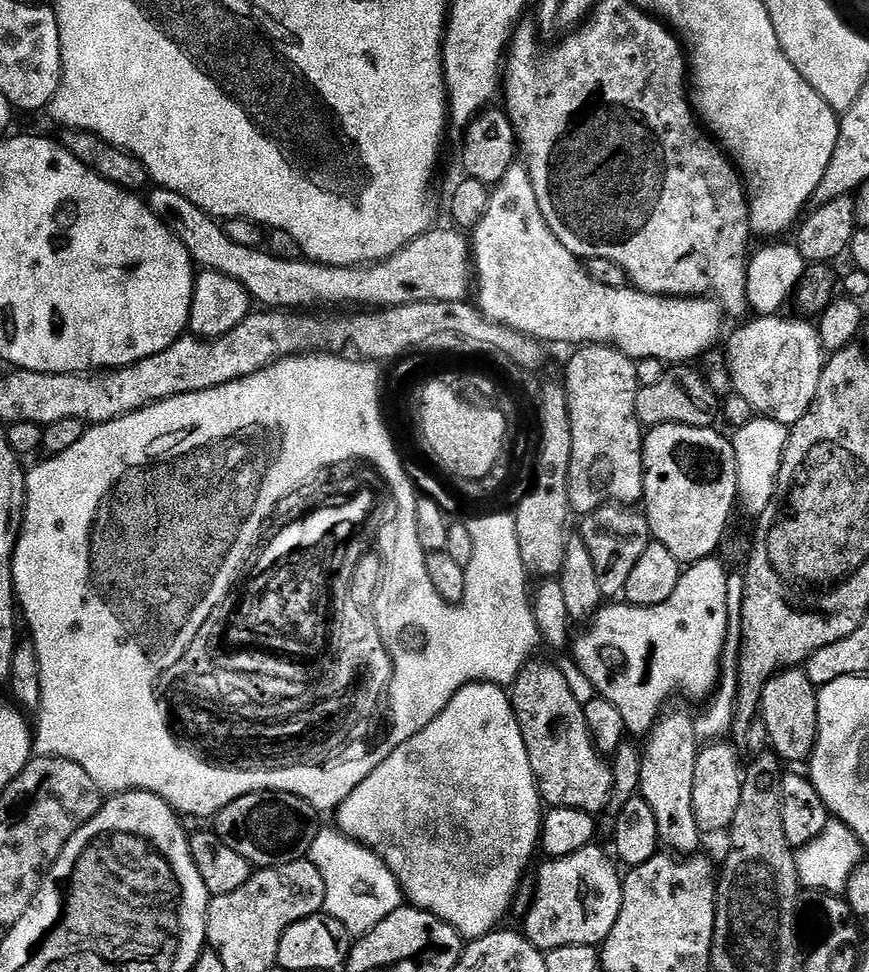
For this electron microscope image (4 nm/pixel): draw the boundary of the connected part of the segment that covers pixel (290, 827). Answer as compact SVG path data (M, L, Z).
M255 792L254 794L246 794L242 798L234 798L228 806L222 809L222 811L217 812L214 817L214 823L216 823L216 828L214 827L214 835L223 842L224 847L234 850L234 854L242 854L242 858L246 858L246 862L255 866L257 869L269 868L275 864L283 864L285 862L291 861L293 857L297 855L296 852L300 847L302 849L312 840L314 835L314 827L312 828L312 819L314 819L314 813L312 807L310 807L306 802L302 802L297 798L297 796L291 796L285 792Z

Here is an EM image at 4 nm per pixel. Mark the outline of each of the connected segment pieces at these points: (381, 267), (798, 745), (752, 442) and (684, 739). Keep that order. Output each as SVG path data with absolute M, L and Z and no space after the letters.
M156 186L151 189L153 192L146 196L146 203L148 208L152 213L156 215L164 223L165 226L172 232L172 235L176 237L179 241L179 244L183 248L184 252L188 254L192 258L193 261L197 265L200 264L207 270L209 273L217 272L220 276L229 276L232 280L237 280L238 283L241 284L243 291L247 293L249 297L253 301L256 300L257 305L267 306L272 310L304 310L307 304L364 304L360 306L371 306L376 310L383 310L385 308L397 308L398 306L402 306L403 304L413 304L414 302L422 302L423 300L450 300L453 302L460 302L465 299L464 296L469 295L470 292L470 244L467 239L464 240L460 236L451 236L448 232L435 232L435 230L429 231L427 234L421 234L417 236L415 239L410 239L406 244L400 246L396 249L395 252L390 256L385 256L384 259L375 261L370 264L366 264L363 266L345 266L343 264L317 264L307 258L299 258L300 260L283 260L280 256L271 256L270 253L264 252L265 250L261 250L260 248L247 248L246 246L238 246L238 242L230 242L226 238L226 234L224 233L223 227L213 217L209 216L207 212L204 212L200 208L196 208L194 206L194 202L190 202L186 198L182 198L182 194L178 194L177 192L171 192L170 190L166 190L165 188Z
M780 670L768 677L758 697L758 719L765 724L768 731L767 743L782 759L805 761L811 753L815 739L817 689L808 681L807 671L796 671Z
M757 415L748 418L730 436L730 451L734 461L734 492L740 504L751 514L759 514L768 504L776 477L780 474L780 464L784 460L784 449L788 446L789 429L777 420Z
M668 712L657 715L654 723L649 727L646 733L644 746L640 752L641 772L639 795L650 806L650 810L654 810L654 818L658 822L658 834L663 843L668 843L673 853L688 854L700 844L702 833L700 827L696 824L694 818L694 810L692 809L692 766L696 761L696 753L698 751L697 741L694 739L693 717L687 716L684 712Z

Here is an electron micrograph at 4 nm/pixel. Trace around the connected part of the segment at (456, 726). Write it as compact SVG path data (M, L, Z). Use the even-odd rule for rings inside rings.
M468 683L462 685L450 698L448 705L433 718L421 732L408 740L397 743L388 757L381 759L377 767L357 785L353 792L340 803L334 813L339 831L351 840L372 849L384 864L394 873L397 882L407 899L415 907L434 914L444 920L469 941L493 931L500 920L501 912L508 908L508 902L520 882L520 875L532 856L532 847L537 847L540 839L540 822L542 819L542 801L540 791L536 788L536 779L530 770L530 758L526 754L526 742L516 721L509 693L499 684Z

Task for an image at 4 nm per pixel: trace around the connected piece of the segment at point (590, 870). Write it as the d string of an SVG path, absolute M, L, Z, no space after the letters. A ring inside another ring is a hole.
M595 843L574 850L565 856L549 859L548 864L540 868L536 876L536 897L532 900L532 909L524 920L523 935L535 948L547 950L558 946L574 946L575 944L599 945L608 939L610 930L614 928L614 922L618 920L618 914L622 910L622 894L624 886L621 873L616 873L617 865L603 852L596 848Z

